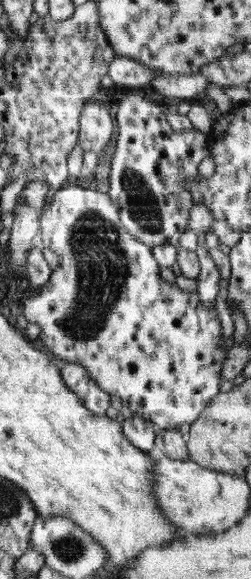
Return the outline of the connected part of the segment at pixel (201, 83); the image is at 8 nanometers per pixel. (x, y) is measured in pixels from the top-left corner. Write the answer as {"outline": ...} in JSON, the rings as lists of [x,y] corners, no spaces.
{"outline":[[[200,72],[159,76],[151,82],[149,88],[163,96],[172,96],[192,102],[204,95],[208,84],[210,80]]]}

